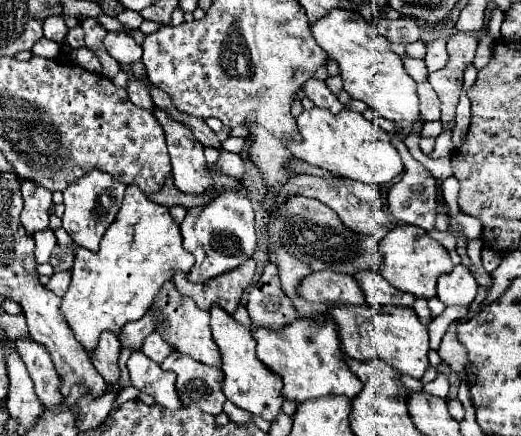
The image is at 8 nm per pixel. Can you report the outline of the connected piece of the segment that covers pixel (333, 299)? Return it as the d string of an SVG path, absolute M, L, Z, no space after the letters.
M330 269L312 271L308 277L304 277L304 281L300 281L300 289L296 289L296 293L300 293L300 297L304 297L308 303L366 303L364 291L352 277Z

